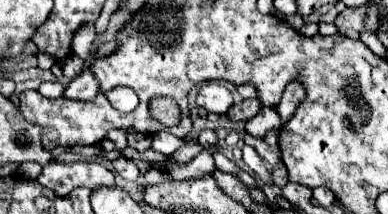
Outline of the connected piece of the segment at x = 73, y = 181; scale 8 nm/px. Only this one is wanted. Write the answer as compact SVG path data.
M50 161L36 179L40 185L52 189L56 195L68 195L76 187L100 187L114 185L114 175L108 167L92 161L74 161L60 163Z

